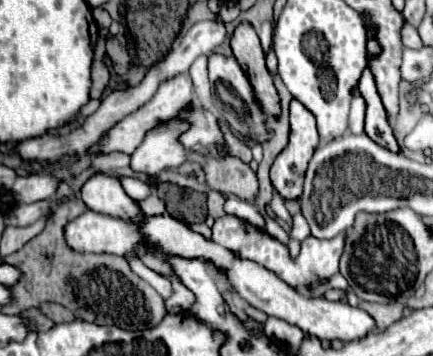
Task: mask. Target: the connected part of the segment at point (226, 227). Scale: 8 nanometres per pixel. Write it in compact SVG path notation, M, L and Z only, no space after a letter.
M224 215L224 217L216 219L216 223L212 227L212 241L228 247L230 251L236 251L244 259L250 259L250 261L260 263L262 267L274 271L282 281L286 281L288 285L292 285L292 287L298 289L298 287L316 283L318 279L324 279L324 277L328 279L334 273L338 273L338 265L340 265L340 257L342 257L342 251L344 251L346 233L340 233L334 239L316 239L316 237L310 235L308 239L302 241L302 249L300 249L298 259L290 259L288 249L280 241L272 239L268 233L258 231L256 227L244 223L238 217Z

